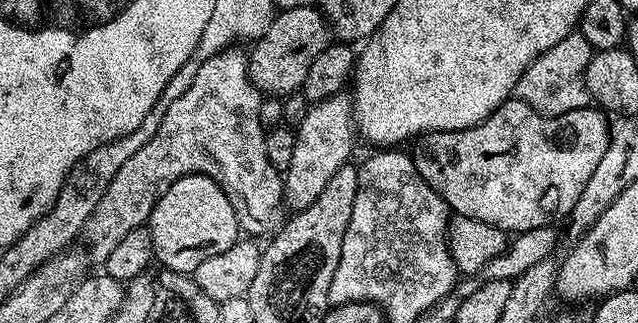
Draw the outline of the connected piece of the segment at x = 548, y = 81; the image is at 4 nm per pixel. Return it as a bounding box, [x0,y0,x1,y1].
[514,31,593,117]

